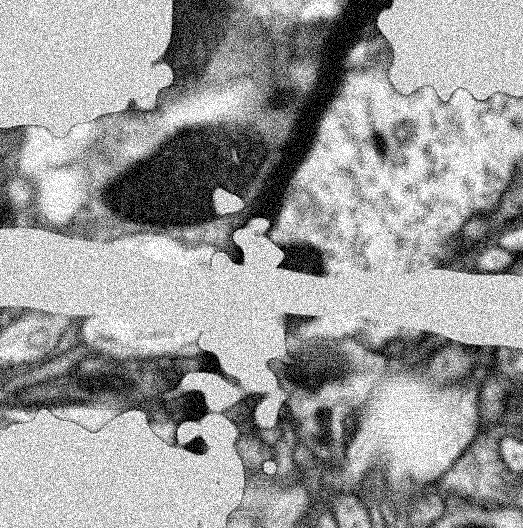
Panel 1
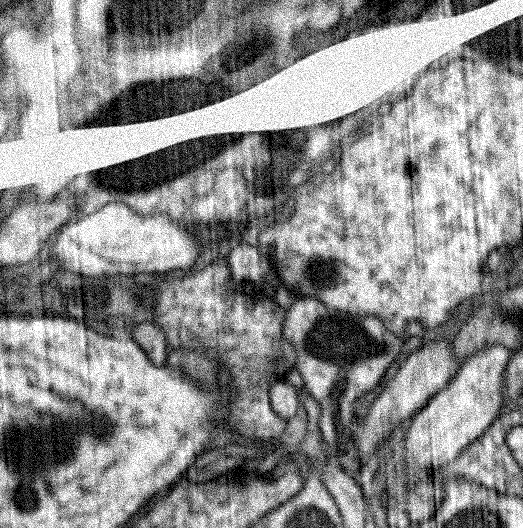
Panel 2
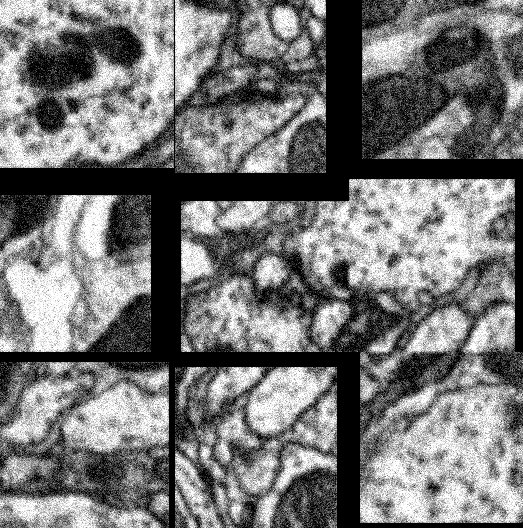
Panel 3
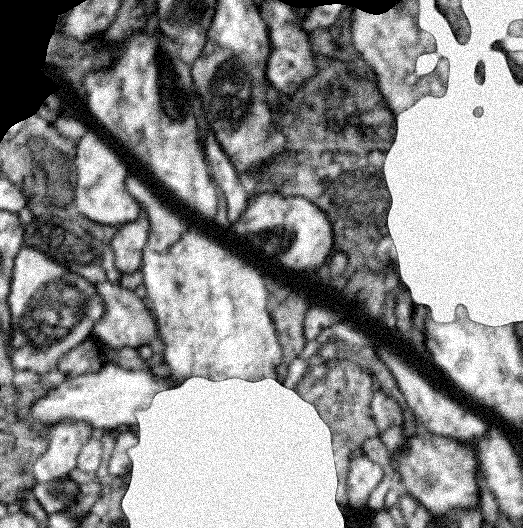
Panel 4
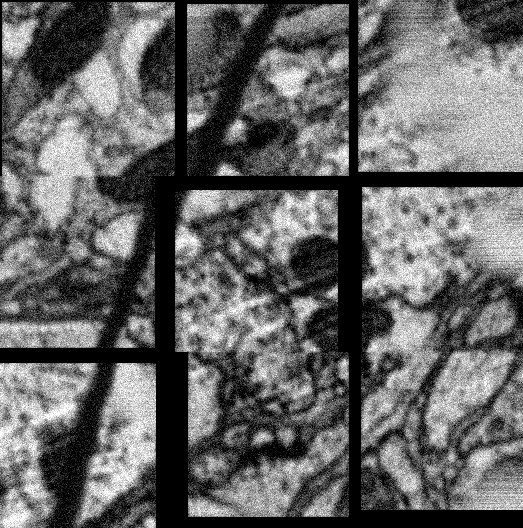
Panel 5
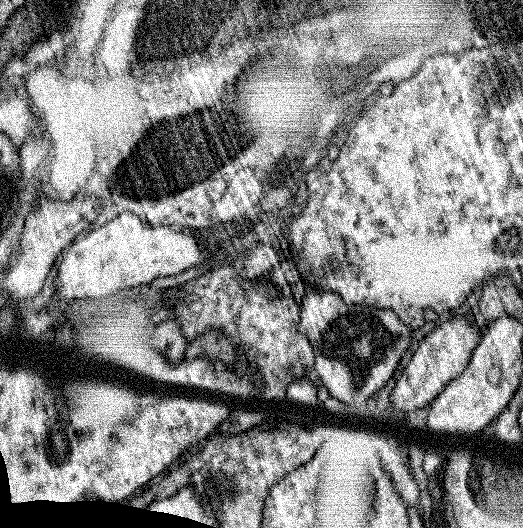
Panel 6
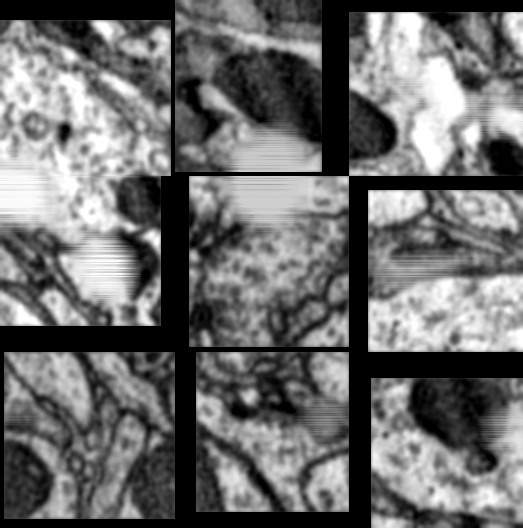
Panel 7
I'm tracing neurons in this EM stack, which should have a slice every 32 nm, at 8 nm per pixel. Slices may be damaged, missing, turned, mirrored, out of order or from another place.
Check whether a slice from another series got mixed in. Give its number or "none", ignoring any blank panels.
4

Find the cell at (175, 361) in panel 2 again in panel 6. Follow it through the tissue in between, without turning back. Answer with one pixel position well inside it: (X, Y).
(216, 344)

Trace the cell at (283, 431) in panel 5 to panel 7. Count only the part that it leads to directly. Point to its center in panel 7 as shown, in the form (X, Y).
(250, 397)

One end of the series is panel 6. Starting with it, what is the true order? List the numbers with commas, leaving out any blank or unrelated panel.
6, 3, 2, 1, 7, 5

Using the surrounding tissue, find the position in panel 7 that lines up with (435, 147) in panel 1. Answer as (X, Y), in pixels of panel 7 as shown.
(8, 140)

